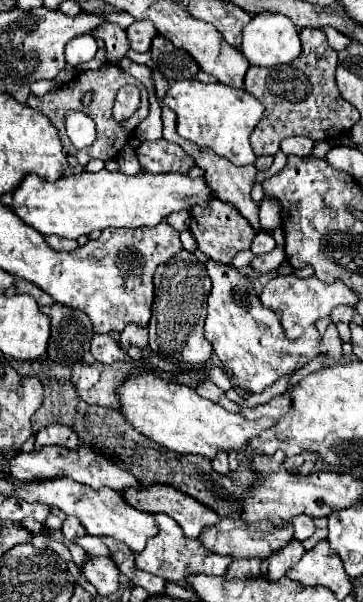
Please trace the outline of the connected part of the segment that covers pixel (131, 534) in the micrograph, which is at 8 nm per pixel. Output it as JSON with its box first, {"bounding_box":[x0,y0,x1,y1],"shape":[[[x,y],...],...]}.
{"bounding_box":[16,478,158,552],"shape":[[[56,478],[46,482],[30,482],[16,490],[16,498],[26,502],[44,502],[48,506],[60,508],[64,514],[72,514],[80,518],[86,532],[90,536],[112,536],[116,540],[122,540],[128,544],[132,552],[140,552],[146,546],[146,540],[158,534],[158,522],[152,514],[144,514],[124,500],[124,496],[110,488],[94,490],[90,486],[82,486],[78,482],[72,482],[70,478]]]}

